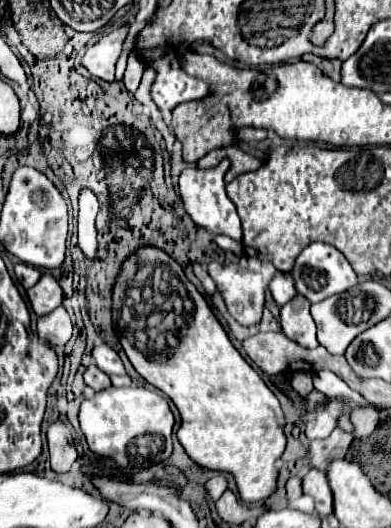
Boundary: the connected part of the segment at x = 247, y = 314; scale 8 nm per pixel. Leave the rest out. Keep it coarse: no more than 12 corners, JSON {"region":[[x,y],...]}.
{"region":[[242,257],[208,265],[240,325],[262,319],[276,273],[270,261]]}

